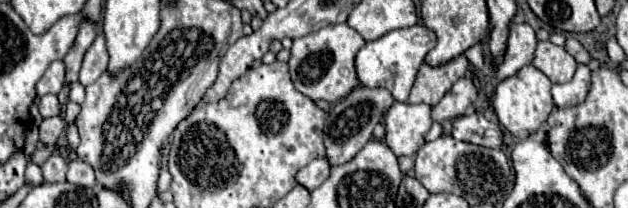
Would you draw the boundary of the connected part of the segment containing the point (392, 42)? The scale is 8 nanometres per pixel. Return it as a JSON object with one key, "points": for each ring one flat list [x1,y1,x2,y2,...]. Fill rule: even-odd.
{"points":[[412,25,406,29,396,29,382,35,376,41,368,41,356,55,356,73,362,87,384,87,392,93,396,101,406,101,410,87,416,79,418,67,422,65,428,51,436,45,436,35,424,25]]}

